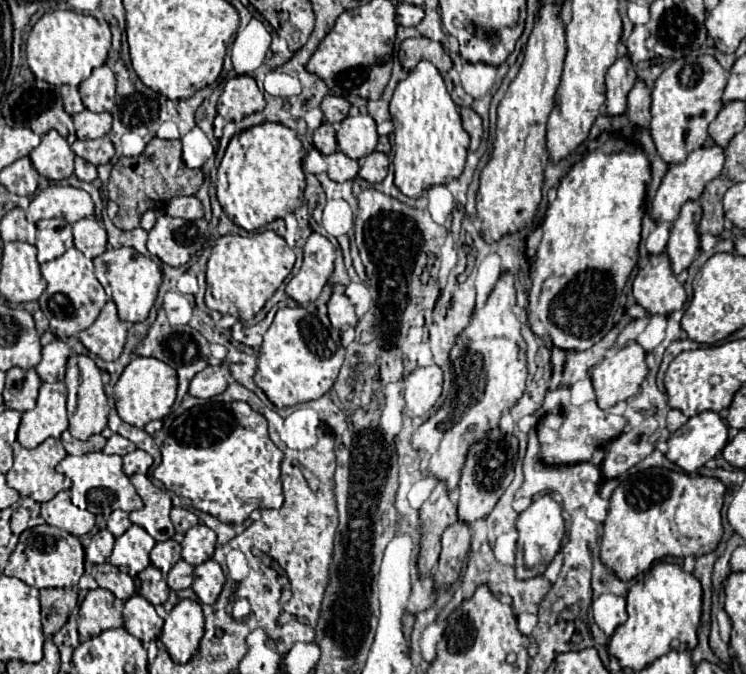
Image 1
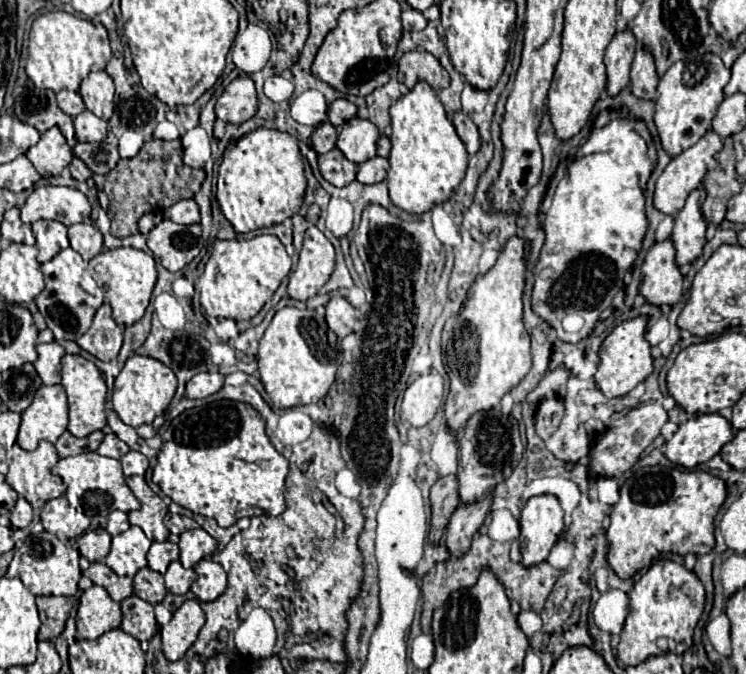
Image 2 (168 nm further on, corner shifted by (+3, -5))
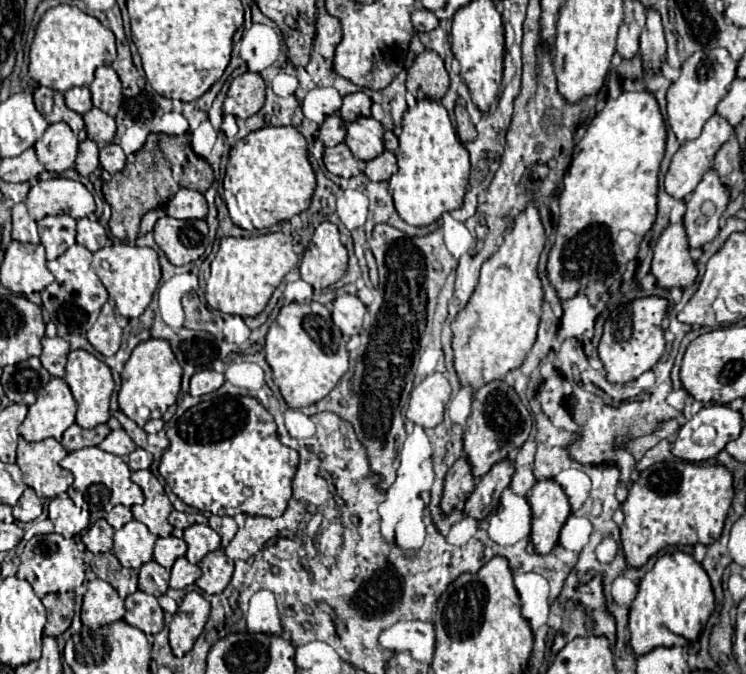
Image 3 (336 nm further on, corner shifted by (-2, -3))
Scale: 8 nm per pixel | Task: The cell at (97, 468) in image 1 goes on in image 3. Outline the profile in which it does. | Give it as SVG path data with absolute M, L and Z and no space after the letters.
M88 446L88 448L68 452L68 456L60 462L60 466L70 470L74 476L74 484L68 488L68 496L80 508L84 508L84 504L86 504L90 512L96 512L96 510L110 512L118 504L134 506L134 504L144 502L144 494L142 494L140 486L130 480L132 470L128 468L128 464L120 456L104 452L98 446Z

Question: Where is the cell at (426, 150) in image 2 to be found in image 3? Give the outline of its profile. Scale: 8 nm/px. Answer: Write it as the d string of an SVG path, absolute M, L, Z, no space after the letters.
M420 100L404 114L400 148L396 150L398 174L390 178L390 194L398 216L418 228L436 222L444 212L464 204L470 176L470 158L456 136L446 108L434 100Z

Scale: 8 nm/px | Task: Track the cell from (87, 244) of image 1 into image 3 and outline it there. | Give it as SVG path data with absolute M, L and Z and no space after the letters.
M80 218L76 242L86 246L90 252L98 252L100 248L106 246L108 236L106 236L104 226L100 226L100 222L96 218Z

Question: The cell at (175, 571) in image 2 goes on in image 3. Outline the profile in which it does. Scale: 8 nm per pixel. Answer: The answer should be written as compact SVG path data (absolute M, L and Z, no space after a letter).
M180 556L180 558L174 562L174 566L172 566L170 588L184 590L184 588L192 586L198 578L200 578L200 566L194 566L194 564L190 564L184 556Z

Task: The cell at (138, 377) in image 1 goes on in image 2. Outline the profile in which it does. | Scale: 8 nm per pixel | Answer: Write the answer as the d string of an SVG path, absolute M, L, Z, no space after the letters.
M133 354L133 356L129 356L123 370L115 378L115 388L113 388L113 396L111 396L113 410L119 414L119 418L125 424L129 424L133 428L137 428L141 424L153 424L155 416L163 414L165 408L169 406L169 402L175 394L175 388L177 388L177 378L171 368L167 368L165 364L161 364L155 358Z

